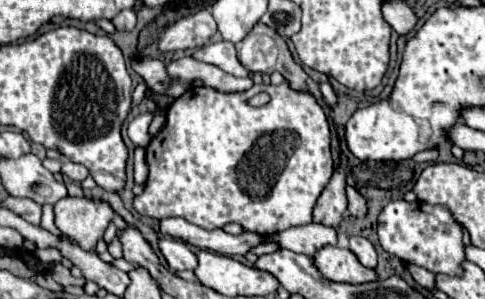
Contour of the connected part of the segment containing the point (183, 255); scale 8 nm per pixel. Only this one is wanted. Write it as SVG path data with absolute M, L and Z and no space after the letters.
M164 236L164 238L160 238L158 248L160 248L160 252L164 254L168 266L170 266L172 270L176 270L176 272L178 272L178 270L194 270L194 268L198 266L196 256L194 256L194 254L190 252L190 248L188 248L184 242L180 242L180 240L174 240L174 238L170 238L170 236Z

